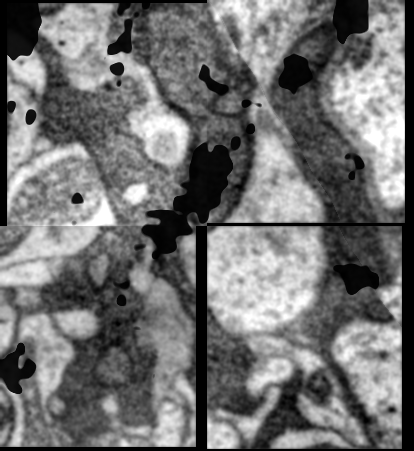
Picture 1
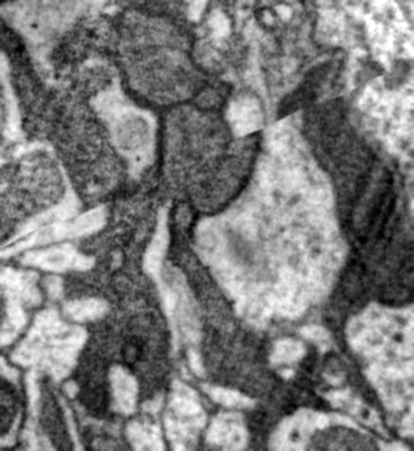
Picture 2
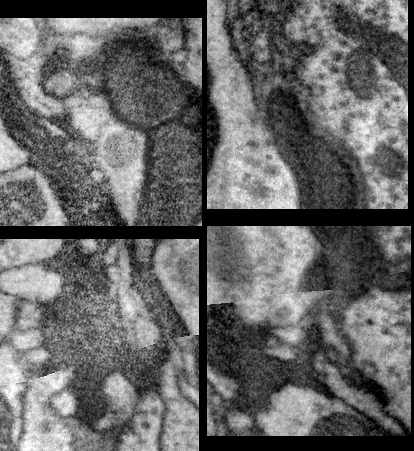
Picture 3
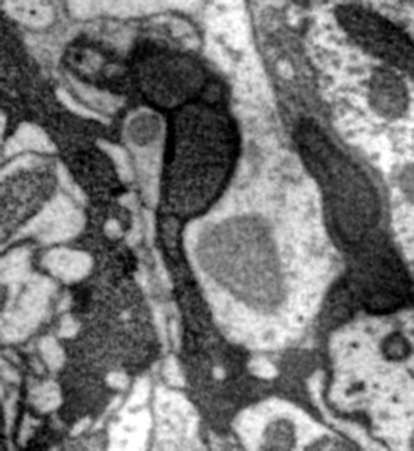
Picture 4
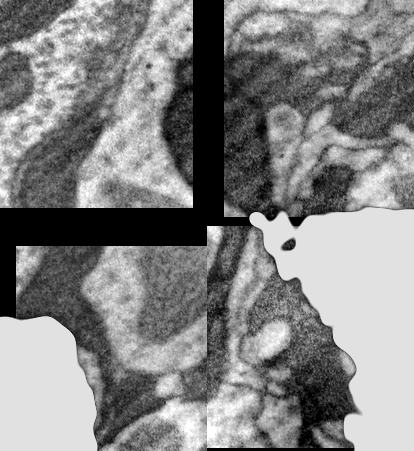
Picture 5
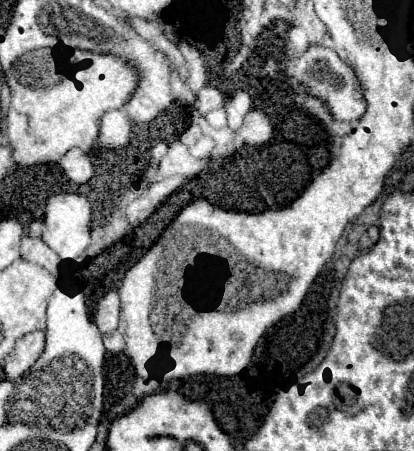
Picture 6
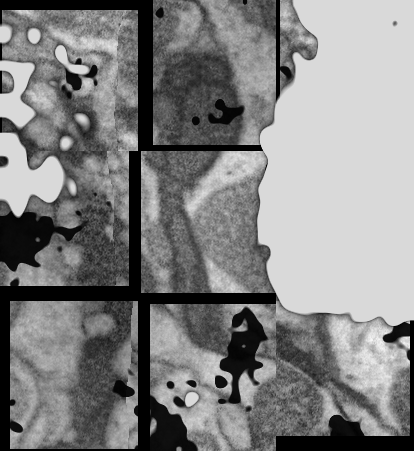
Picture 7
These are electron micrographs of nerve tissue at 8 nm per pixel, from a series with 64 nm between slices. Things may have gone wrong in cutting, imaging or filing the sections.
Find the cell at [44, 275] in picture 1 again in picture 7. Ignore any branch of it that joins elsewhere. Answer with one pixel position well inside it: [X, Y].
[74, 254]

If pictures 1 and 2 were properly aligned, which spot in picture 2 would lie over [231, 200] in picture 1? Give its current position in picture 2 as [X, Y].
[243, 183]

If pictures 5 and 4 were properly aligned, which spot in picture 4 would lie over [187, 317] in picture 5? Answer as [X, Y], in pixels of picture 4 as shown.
[242, 297]

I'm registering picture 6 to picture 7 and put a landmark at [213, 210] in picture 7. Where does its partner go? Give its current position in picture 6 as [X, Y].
[199, 236]

